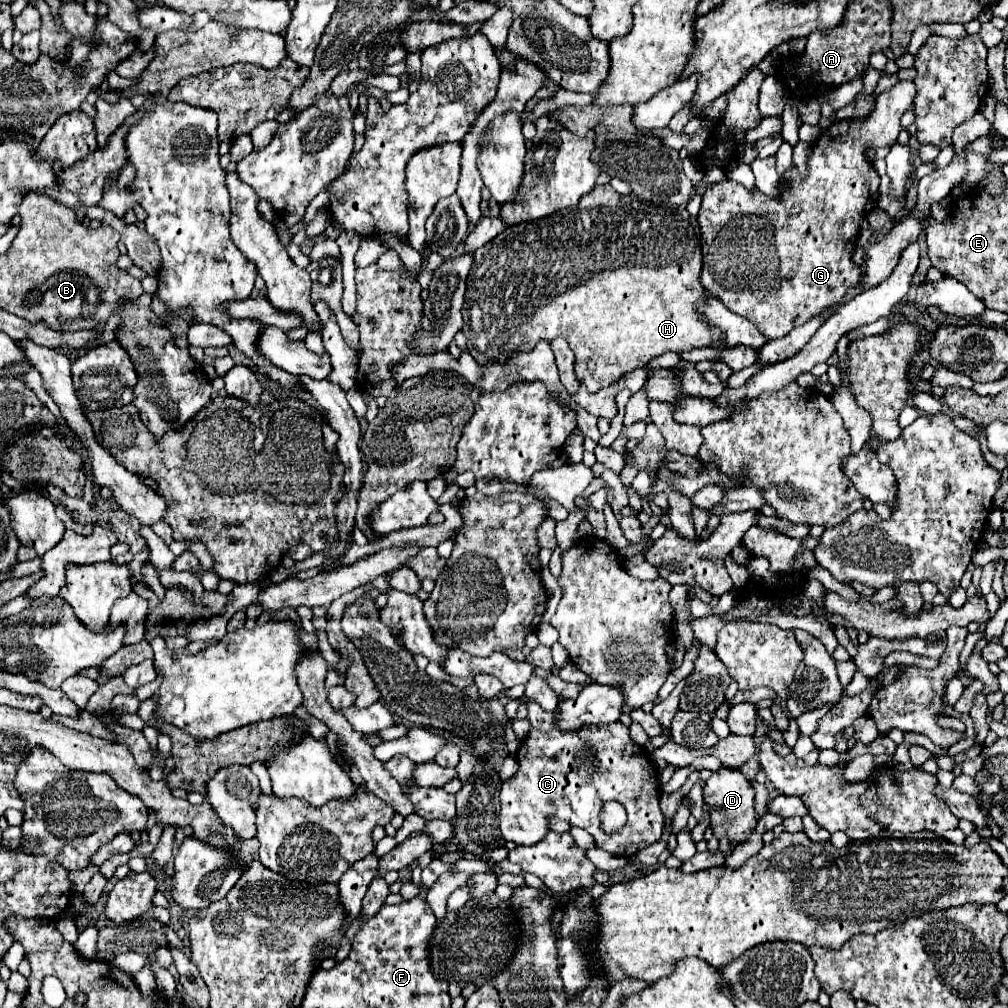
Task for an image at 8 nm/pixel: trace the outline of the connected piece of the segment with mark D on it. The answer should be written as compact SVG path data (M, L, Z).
M721 768L717 772L713 772L713 776L705 782L703 788L703 796L707 806L711 808L709 812L709 822L713 828L713 834L717 838L725 836L729 838L729 844L735 848L743 842L749 840L749 836L755 832L757 826L757 818L755 818L755 808L753 808L753 786L751 782L739 772L739 770L731 770L731 768Z

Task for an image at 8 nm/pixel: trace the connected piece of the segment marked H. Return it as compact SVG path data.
M595 186L589 194L585 194L577 206L571 210L559 210L547 218L533 220L533 222L521 222L515 226L509 226L505 232L495 236L491 242L475 250L475 262L467 278L467 292L465 292L465 304L461 308L463 312L463 334L467 336L467 350L473 354L473 358L479 364L487 362L507 362L513 352L527 352L533 350L539 340L553 340L557 336L565 338L575 354L575 374L581 384L587 386L591 394L599 392L601 388L617 382L625 374L633 372L635 368L645 368L653 358L661 356L663 352L687 352L693 348L707 348L715 346L723 340L723 332L717 326L711 326L699 318L699 304L709 296L709 292L703 288L699 276L703 270L703 254L701 254L701 228L697 218L693 218L685 208L667 208L659 210L659 206L643 204L633 196L619 196L615 190L607 190L605 186Z

